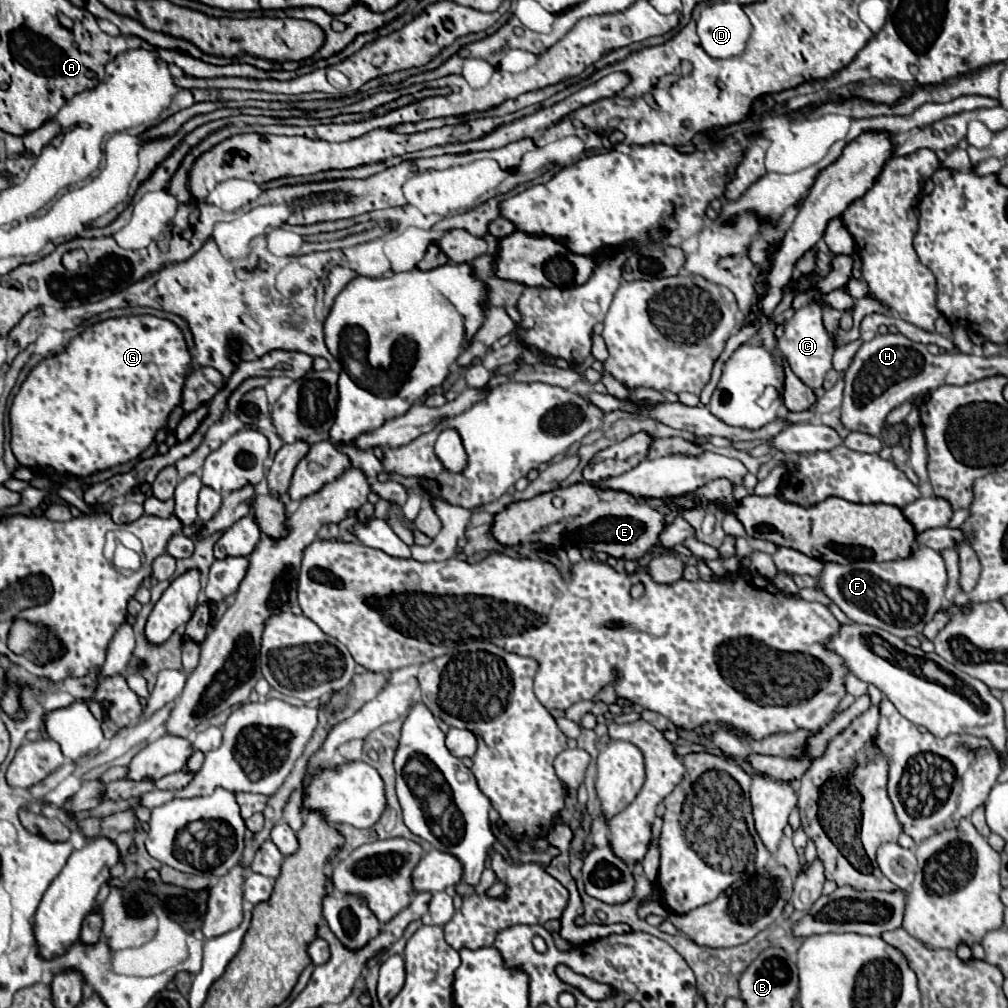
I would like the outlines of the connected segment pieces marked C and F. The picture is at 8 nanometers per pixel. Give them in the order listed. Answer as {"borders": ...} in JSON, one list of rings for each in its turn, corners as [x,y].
{"borders":[[[[807,305],[797,309],[797,313],[785,323],[785,331],[779,337],[777,349],[787,359],[791,371],[811,389],[823,385],[825,373],[831,369],[831,355],[835,351],[835,339],[823,327],[821,321],[821,305]]],[[[913,545],[913,551],[905,559],[889,563],[861,561],[851,565],[827,563],[817,577],[797,575],[793,577],[799,589],[821,589],[851,621],[881,627],[901,639],[921,635],[925,623],[933,619],[939,607],[945,603],[947,571],[941,555],[929,547]]]]}

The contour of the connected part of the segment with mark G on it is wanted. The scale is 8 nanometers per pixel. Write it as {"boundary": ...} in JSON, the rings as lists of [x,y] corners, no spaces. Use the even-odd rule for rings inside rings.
{"boundary":[[[141,315],[141,317],[119,317],[119,319],[107,319],[107,321],[101,321],[97,325],[91,325],[85,329],[83,335],[77,335],[69,345],[67,349],[61,353],[61,355],[55,355],[55,357],[49,357],[49,359],[43,359],[31,373],[29,377],[25,379],[25,383],[21,385],[19,393],[15,395],[13,399],[13,405],[11,405],[11,447],[13,447],[13,453],[17,457],[17,461],[23,465],[23,467],[53,467],[55,471],[59,473],[71,473],[71,475],[79,475],[79,477],[87,477],[91,473],[97,473],[97,471],[105,471],[109,467],[115,467],[115,465],[121,465],[121,463],[127,463],[131,459],[137,459],[141,455],[141,451],[145,451],[151,443],[153,443],[153,437],[155,433],[167,425],[167,417],[169,413],[173,411],[173,407],[177,407],[181,403],[181,391],[183,391],[183,381],[185,381],[185,367],[191,363],[191,353],[187,351],[185,347],[185,339],[183,339],[183,333],[181,329],[171,323],[169,319],[159,319],[159,317],[153,317],[153,315]],[[149,385],[159,385],[163,391],[165,391],[165,397],[157,397],[157,395],[151,395],[147,389]]]}

